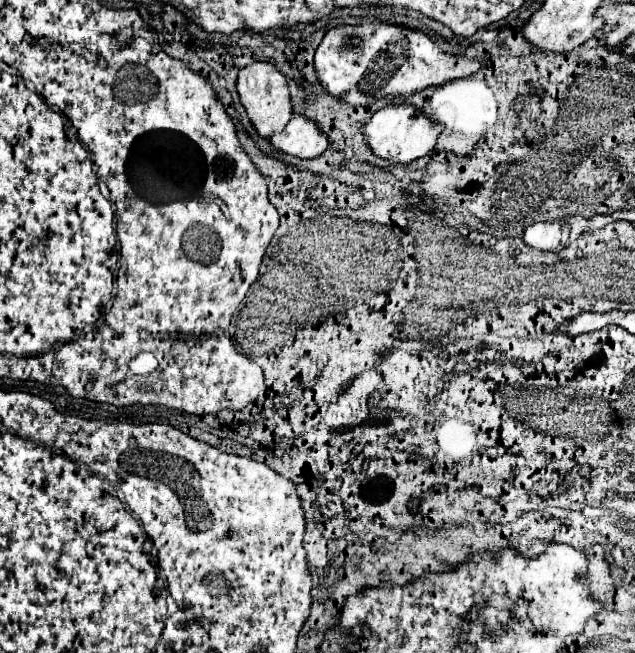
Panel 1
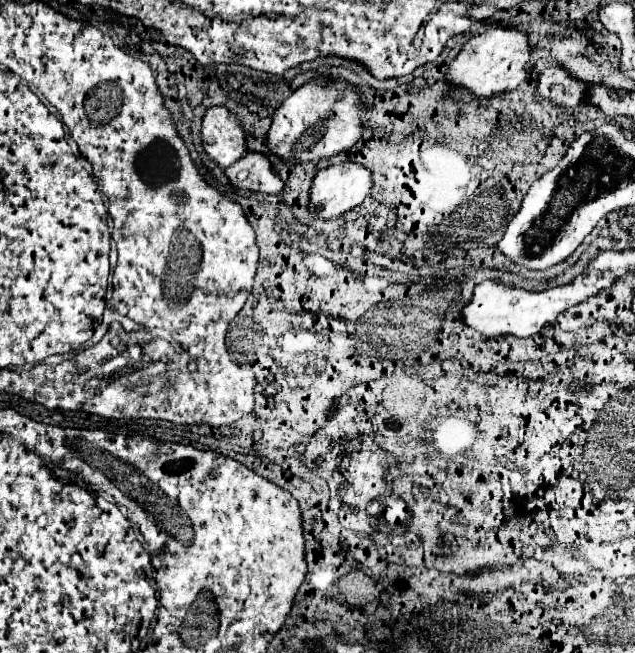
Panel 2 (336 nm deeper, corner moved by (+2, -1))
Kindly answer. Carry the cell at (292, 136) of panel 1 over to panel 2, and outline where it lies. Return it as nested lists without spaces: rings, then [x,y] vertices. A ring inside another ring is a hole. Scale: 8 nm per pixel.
[[[249,151],[241,161],[227,167],[225,175],[237,189],[281,193],[285,187],[285,181],[279,177],[269,157],[259,151]]]

